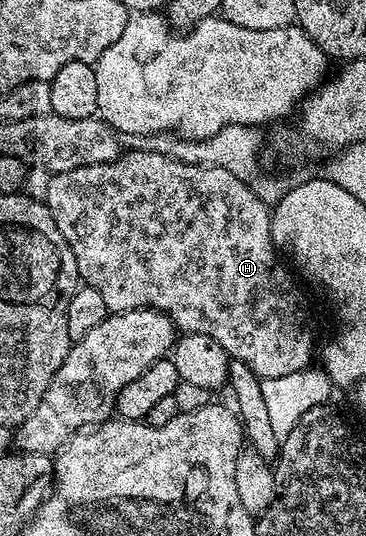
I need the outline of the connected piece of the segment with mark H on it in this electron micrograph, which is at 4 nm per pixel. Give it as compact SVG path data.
M143 148L143 150L131 150L128 154L127 151L120 153L112 162L89 164L81 168L73 168L69 172L51 175L45 201L57 228L61 228L61 236L65 236L69 248L73 248L80 279L86 285L97 288L97 292L101 292L101 297L105 299L105 308L110 313L160 310L162 314L168 314L173 320L176 331L183 334L213 336L213 340L217 340L217 344L225 348L228 356L248 365L260 380L289 376L289 372L301 372L312 365L311 357L314 354L316 357L317 346L315 350L315 330L311 327L310 316L307 315L307 302L303 299L302 290L304 287L300 285L290 269L287 271L283 267L284 259L280 251L276 250L271 235L271 210L268 203L261 201L247 183L237 180L233 172L225 172L225 168L216 166L179 162L176 158Z

